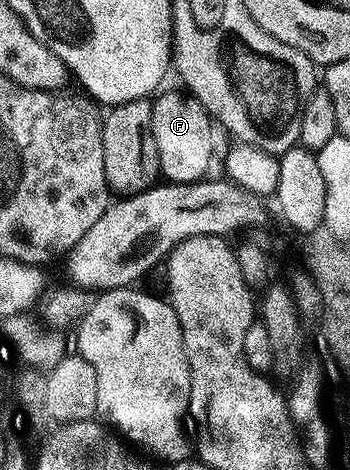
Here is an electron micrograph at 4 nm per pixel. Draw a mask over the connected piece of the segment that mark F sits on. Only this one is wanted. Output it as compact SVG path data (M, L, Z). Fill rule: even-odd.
M177 90L158 93L155 98L153 135L155 148L159 152L159 164L162 166L160 177L165 182L199 182L208 175L205 173L213 162L215 123L203 104L199 104L188 93Z

